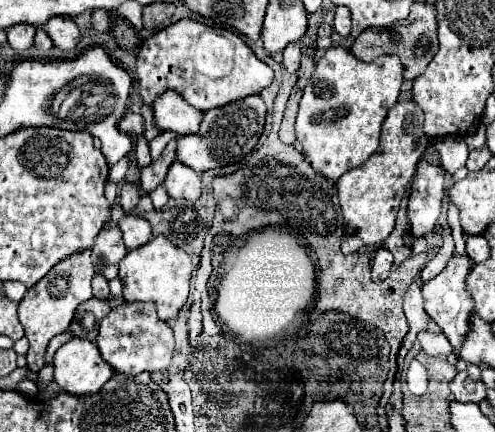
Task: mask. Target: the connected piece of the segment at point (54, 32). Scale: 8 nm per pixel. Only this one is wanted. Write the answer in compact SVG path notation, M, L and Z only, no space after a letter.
M53 17L51 21L47 21L47 25L43 29L49 33L55 47L59 47L63 51L75 49L77 43L81 41L79 27L73 23L73 19L67 19L67 17Z

